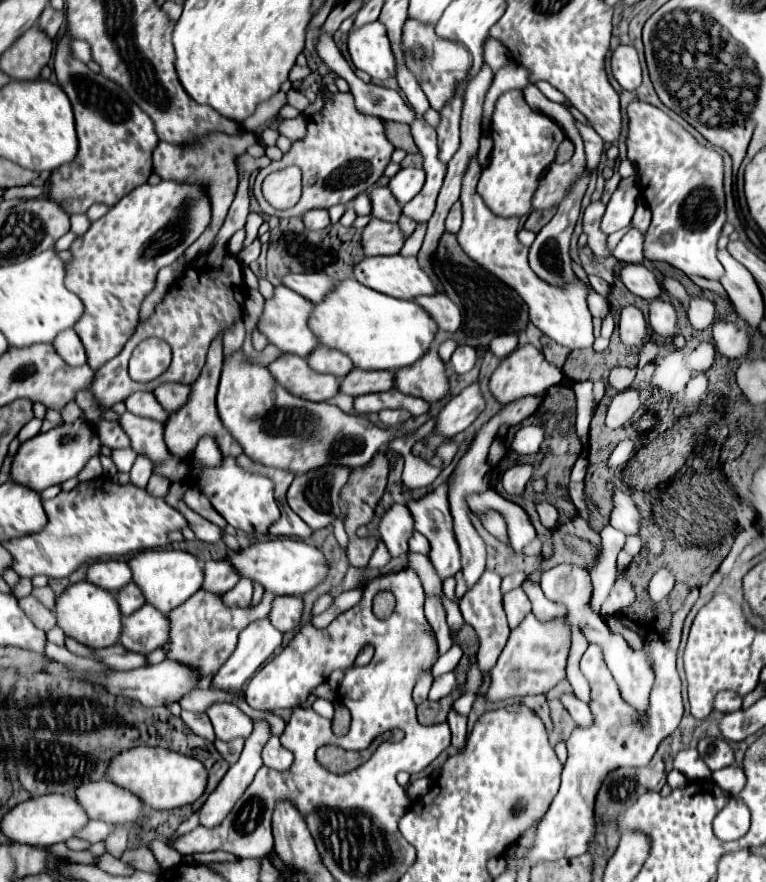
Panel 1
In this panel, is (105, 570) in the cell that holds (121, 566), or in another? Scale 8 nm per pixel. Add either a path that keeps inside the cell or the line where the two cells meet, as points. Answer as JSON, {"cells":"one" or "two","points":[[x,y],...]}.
{"cells":"one","points":[[108,575]]}

